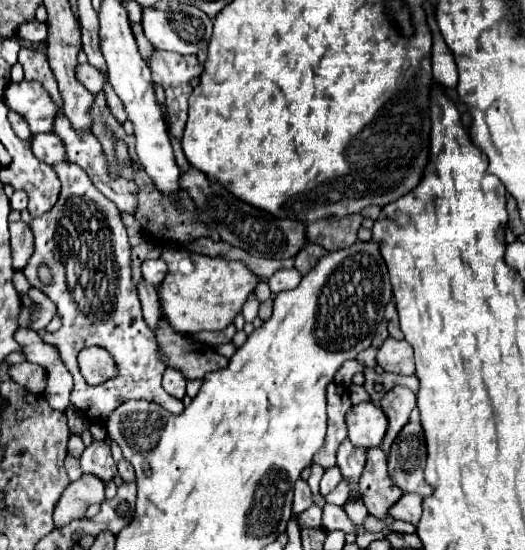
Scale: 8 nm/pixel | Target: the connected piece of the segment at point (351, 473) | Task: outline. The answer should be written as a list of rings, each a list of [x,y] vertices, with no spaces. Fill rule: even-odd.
[[[343,441],[341,447],[339,447],[339,451],[337,451],[337,465],[339,465],[343,477],[351,485],[349,497],[357,497],[357,499],[361,497],[359,491],[357,491],[357,481],[359,481],[359,475],[361,475],[363,467],[365,467],[365,459],[367,459],[365,451],[367,449],[355,447],[351,441]]]

